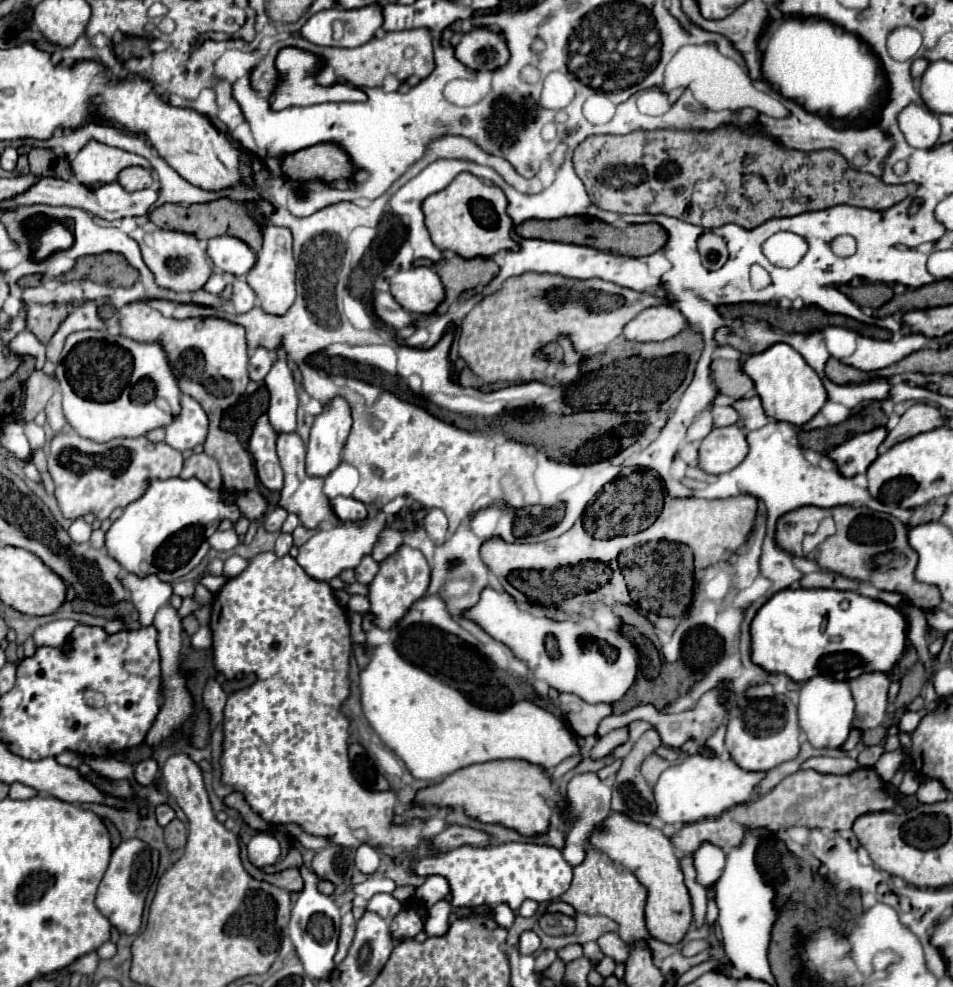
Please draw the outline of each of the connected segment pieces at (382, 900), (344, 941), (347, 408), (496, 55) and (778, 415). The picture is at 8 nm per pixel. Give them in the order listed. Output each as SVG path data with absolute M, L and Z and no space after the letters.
M375 894L369 902L367 902L367 910L379 914L385 920L393 920L399 912L401 912L401 904L391 896L391 894Z
M347 912L345 916L343 916L343 920L341 920L341 934L339 934L339 950L337 950L337 954L335 954L335 966L337 964L341 964L343 960L345 960L345 956L347 956L347 950L349 950L349 946L351 946L351 942L353 942L353 936L355 936L355 918L353 918L353 914L351 912Z
M335 396L321 414L315 416L311 438L307 444L307 474L327 476L341 462L349 430L353 424L351 404L343 396Z
M475 28L463 34L455 46L455 58L471 70L495 70L509 60L505 40L485 28Z
M787 344L771 346L761 354L751 354L743 362L743 370L749 378L753 378L757 394L763 402L765 414L779 422L789 422L795 426L803 426L825 406L827 390L817 376L817 372Z

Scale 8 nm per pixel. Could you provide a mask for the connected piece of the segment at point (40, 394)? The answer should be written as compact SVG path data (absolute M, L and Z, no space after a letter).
M33 372L27 380L27 406L23 406L23 418L31 420L41 410L45 410L45 404L49 402L51 394L55 392L57 382L43 372Z

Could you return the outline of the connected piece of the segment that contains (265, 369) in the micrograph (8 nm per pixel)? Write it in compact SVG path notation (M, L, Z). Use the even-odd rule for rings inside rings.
M259 346L251 352L251 358L249 358L249 376L251 380L255 382L261 382L265 378L265 374L269 374L269 368L273 364L273 352Z

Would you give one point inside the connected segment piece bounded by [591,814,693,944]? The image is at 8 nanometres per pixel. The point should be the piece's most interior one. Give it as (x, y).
(646, 851)

